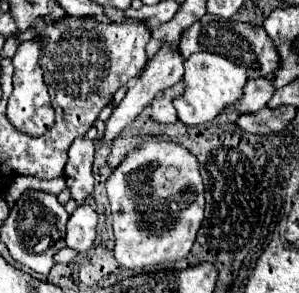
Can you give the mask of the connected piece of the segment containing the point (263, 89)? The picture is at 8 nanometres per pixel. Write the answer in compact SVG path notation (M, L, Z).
M254 78L248 80L246 88L244 88L244 96L232 104L232 110L240 110L240 112L258 112L260 108L264 108L268 104L268 100L272 98L272 92L276 88L272 86L272 82L268 78Z

